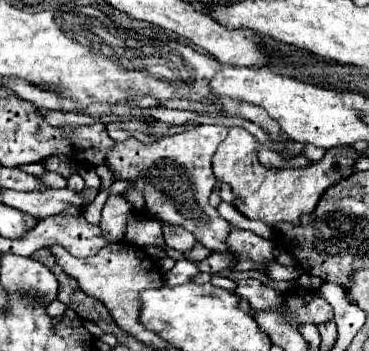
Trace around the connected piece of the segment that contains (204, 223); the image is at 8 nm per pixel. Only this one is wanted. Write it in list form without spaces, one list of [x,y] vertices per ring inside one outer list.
[[[198,126],[196,130],[166,136],[154,144],[128,138],[112,146],[106,156],[106,168],[112,172],[114,180],[128,180],[134,184],[122,196],[136,214],[160,220],[168,226],[182,226],[190,230],[208,250],[226,252],[226,238],[232,226],[208,204],[216,182],[216,176],[212,174],[212,156],[226,134],[228,130],[224,126]]]

